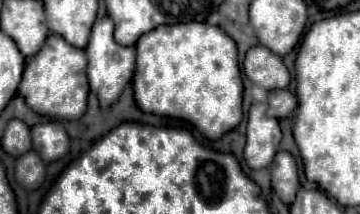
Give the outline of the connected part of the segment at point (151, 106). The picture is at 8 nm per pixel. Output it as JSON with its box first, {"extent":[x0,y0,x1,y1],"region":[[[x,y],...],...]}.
{"extent":[134,23,242,139],"region":[[[176,23],[156,27],[136,43],[136,73],[134,73],[134,97],[144,113],[160,117],[172,117],[192,123],[204,137],[220,139],[242,121],[242,75],[238,67],[238,53],[234,39],[220,27],[208,23]]]}

